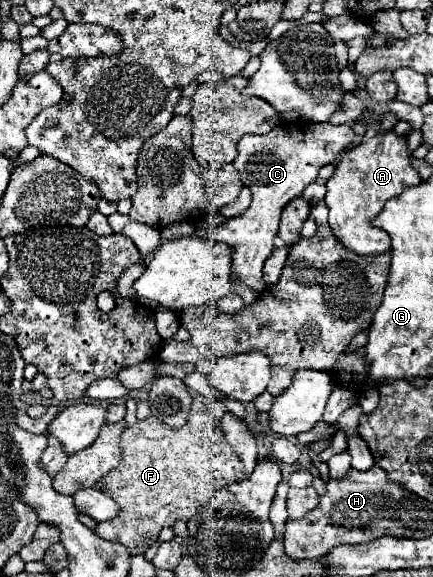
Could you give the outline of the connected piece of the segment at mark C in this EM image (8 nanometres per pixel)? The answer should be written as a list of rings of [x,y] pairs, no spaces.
[[[299,121],[299,123],[283,123],[277,125],[273,131],[265,133],[265,135],[243,135],[239,139],[239,155],[233,161],[233,167],[239,171],[243,185],[247,185],[253,193],[253,201],[249,205],[249,209],[233,219],[227,219],[223,225],[219,225],[211,237],[227,243],[233,251],[233,283],[245,285],[253,291],[263,291],[265,289],[265,281],[263,281],[263,265],[269,259],[271,251],[273,251],[273,237],[277,235],[277,227],[279,227],[279,219],[281,219],[281,211],[283,207],[293,199],[299,197],[303,193],[303,189],[313,183],[317,179],[317,171],[323,165],[329,163],[337,163],[341,153],[345,153],[351,143],[355,139],[355,133],[351,131],[351,125],[331,125],[331,123],[307,123],[307,121]]]

